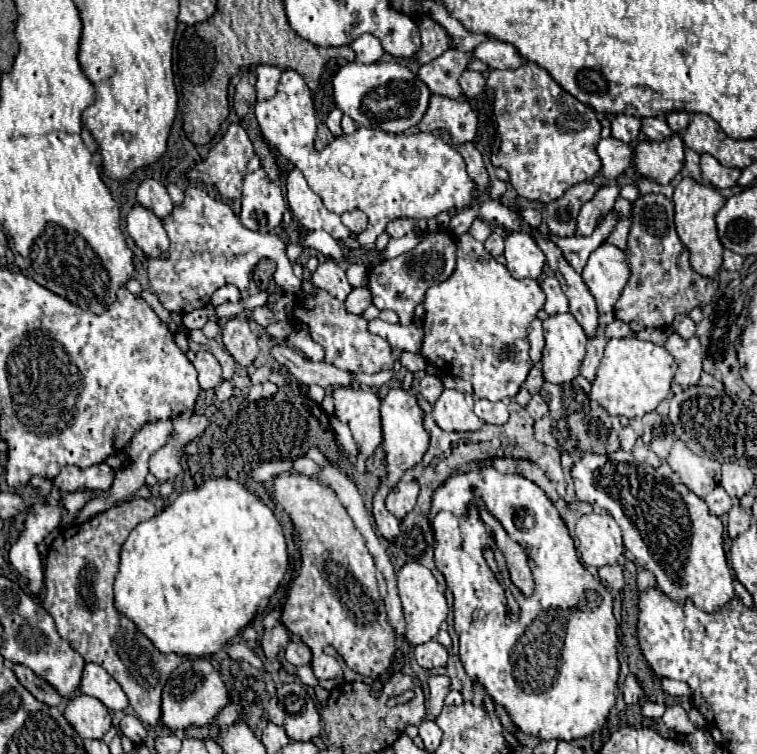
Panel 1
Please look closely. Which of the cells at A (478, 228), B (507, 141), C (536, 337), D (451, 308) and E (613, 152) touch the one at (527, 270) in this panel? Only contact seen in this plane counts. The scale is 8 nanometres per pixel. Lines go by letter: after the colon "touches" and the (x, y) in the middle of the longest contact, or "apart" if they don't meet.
A: apart
B: apart
C: apart
D: touches (519, 278)
E: apart

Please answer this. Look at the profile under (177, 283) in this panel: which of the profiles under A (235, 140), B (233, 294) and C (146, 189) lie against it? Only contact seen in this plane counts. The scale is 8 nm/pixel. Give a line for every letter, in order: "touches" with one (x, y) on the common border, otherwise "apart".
A: touches (199, 184)
B: touches (222, 286)
C: touches (168, 214)

